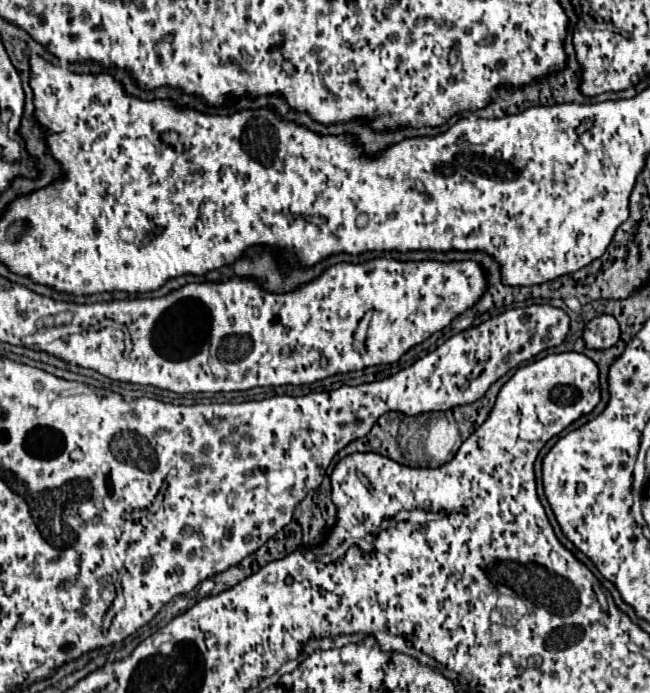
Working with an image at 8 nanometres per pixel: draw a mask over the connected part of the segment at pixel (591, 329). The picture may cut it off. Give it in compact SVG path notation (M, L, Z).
M599 315L583 329L587 349L609 349L619 341L619 323L613 315Z

